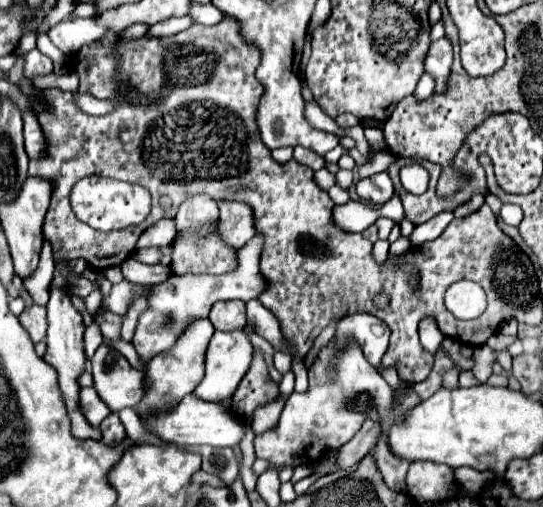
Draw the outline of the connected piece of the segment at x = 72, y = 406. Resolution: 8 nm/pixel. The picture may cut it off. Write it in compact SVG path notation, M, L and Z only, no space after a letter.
M64 261L56 263L56 273L54 273L54 281L52 281L52 291L50 291L50 301L48 301L48 337L46 337L46 355L44 361L48 365L52 365L58 371L58 385L66 403L66 411L68 417L72 421L72 435L74 437L90 437L100 441L102 435L98 429L94 429L86 419L84 413L80 411L80 385L78 385L78 377L84 373L86 369L86 355L84 355L84 323L82 323L82 315L74 309L70 295L64 291L66 285L66 275L72 275L70 269L66 267Z

